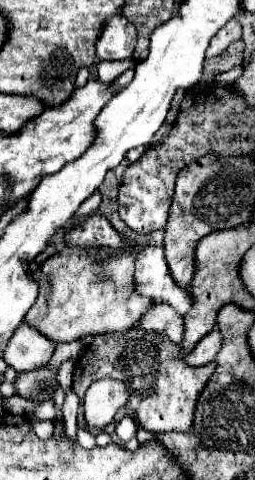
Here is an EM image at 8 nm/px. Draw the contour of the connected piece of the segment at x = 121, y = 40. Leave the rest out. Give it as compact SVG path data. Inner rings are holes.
M113 16L97 40L97 56L101 60L125 60L133 56L137 42L135 26L125 16Z

